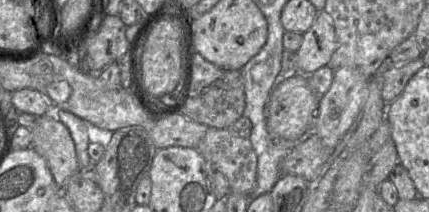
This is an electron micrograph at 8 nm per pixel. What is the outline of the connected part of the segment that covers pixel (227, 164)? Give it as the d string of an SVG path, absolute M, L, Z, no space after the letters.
M209 127L197 150L226 177L231 192L254 195L257 155L249 138L235 136L228 128Z

